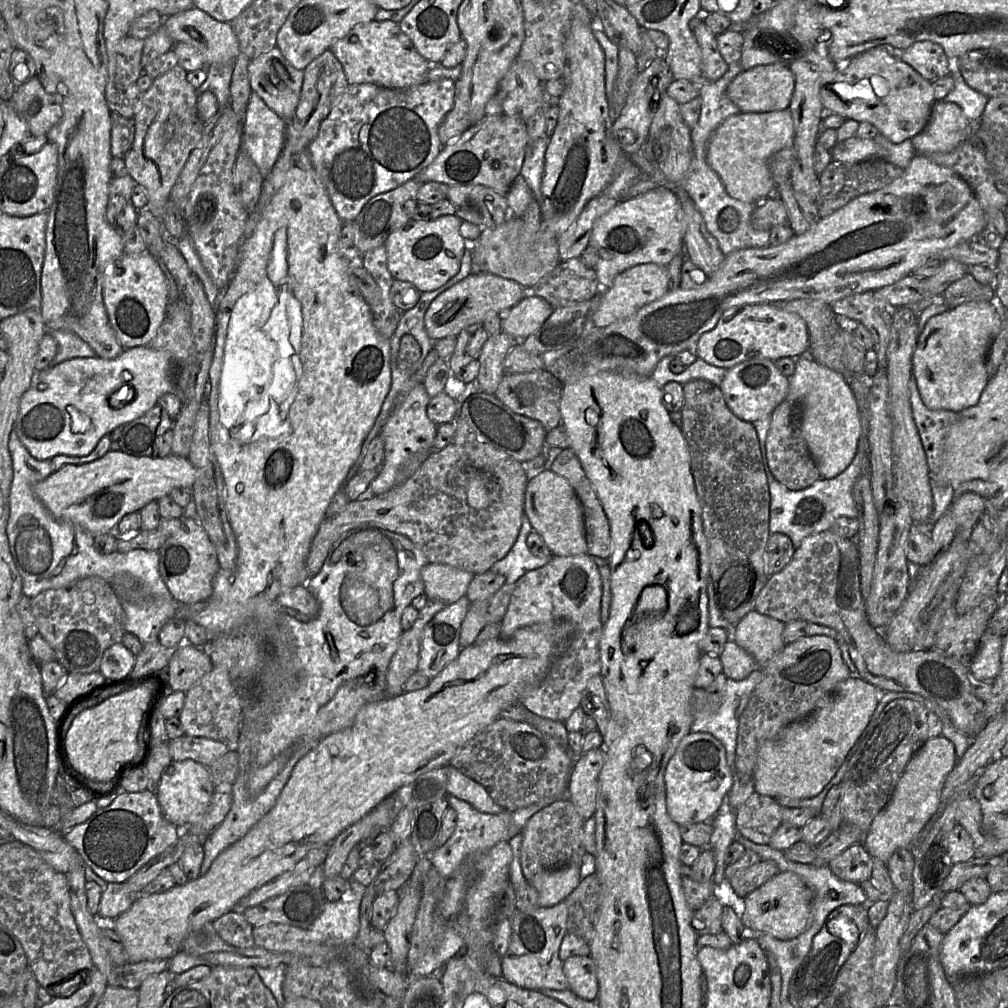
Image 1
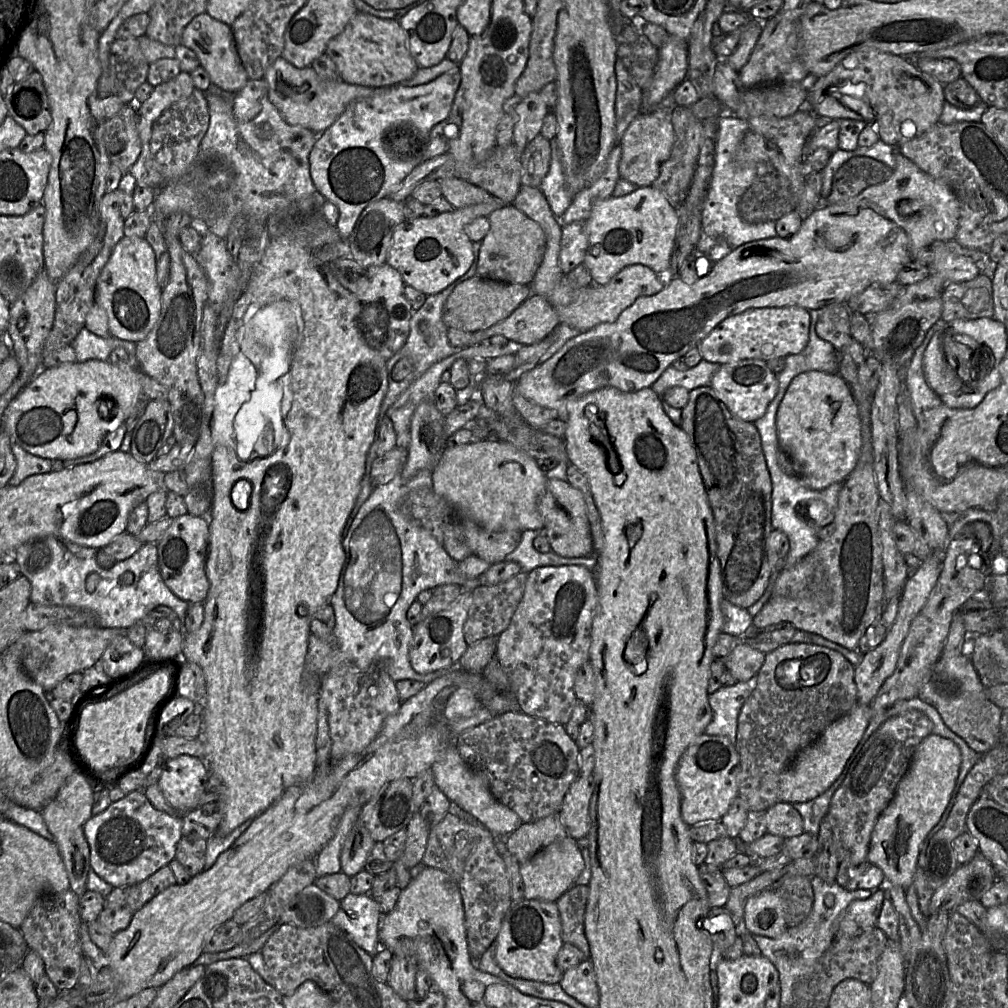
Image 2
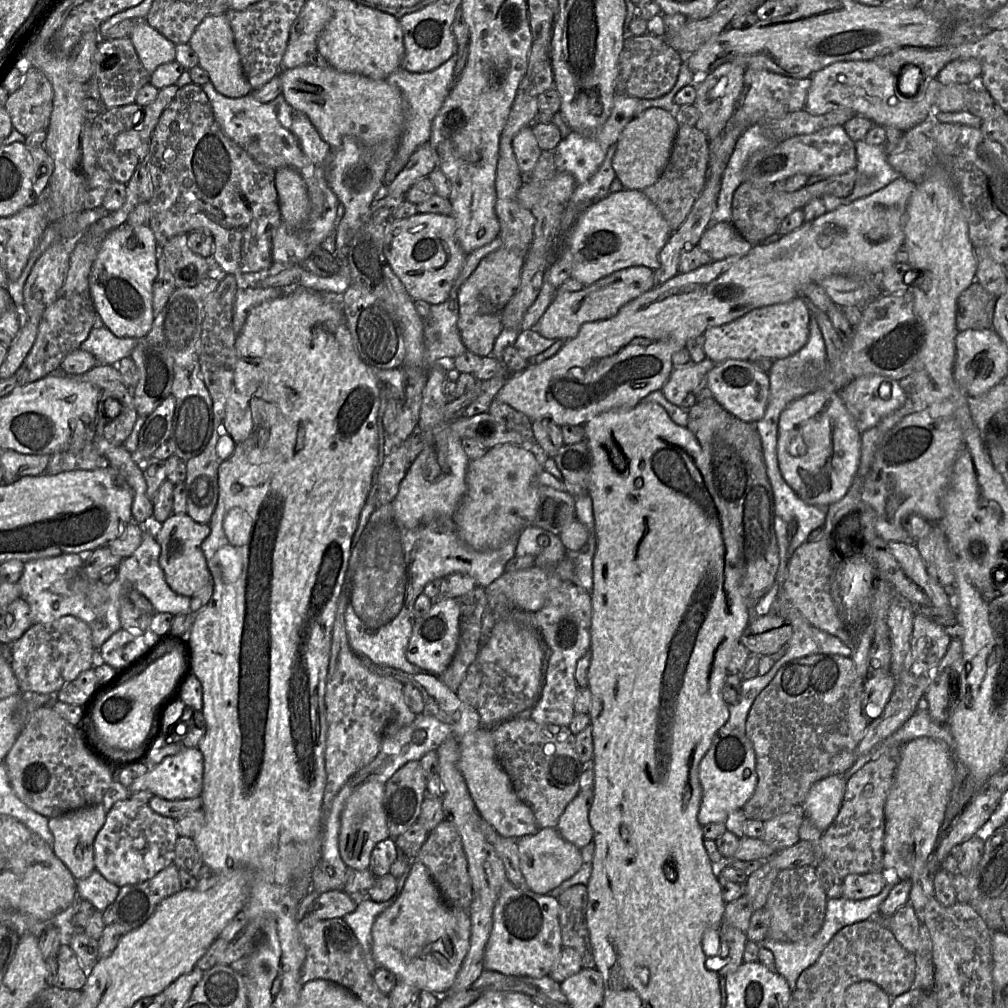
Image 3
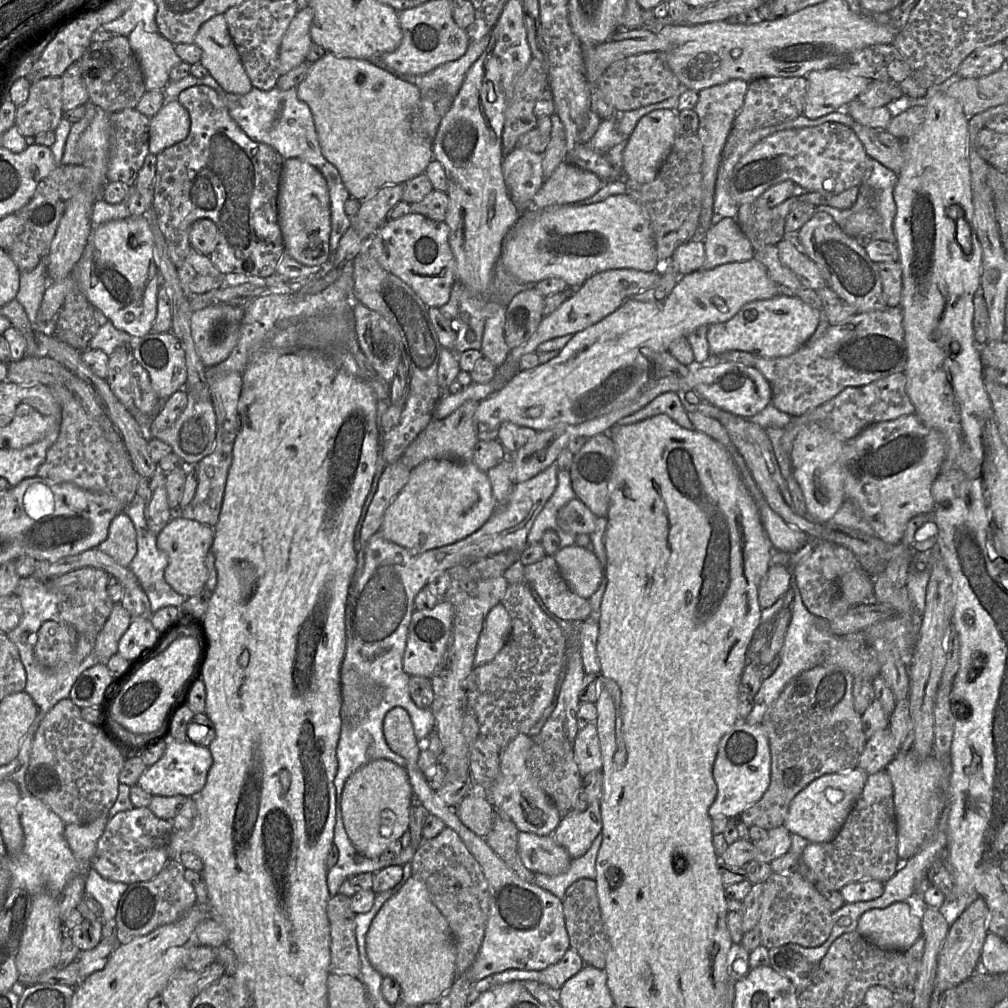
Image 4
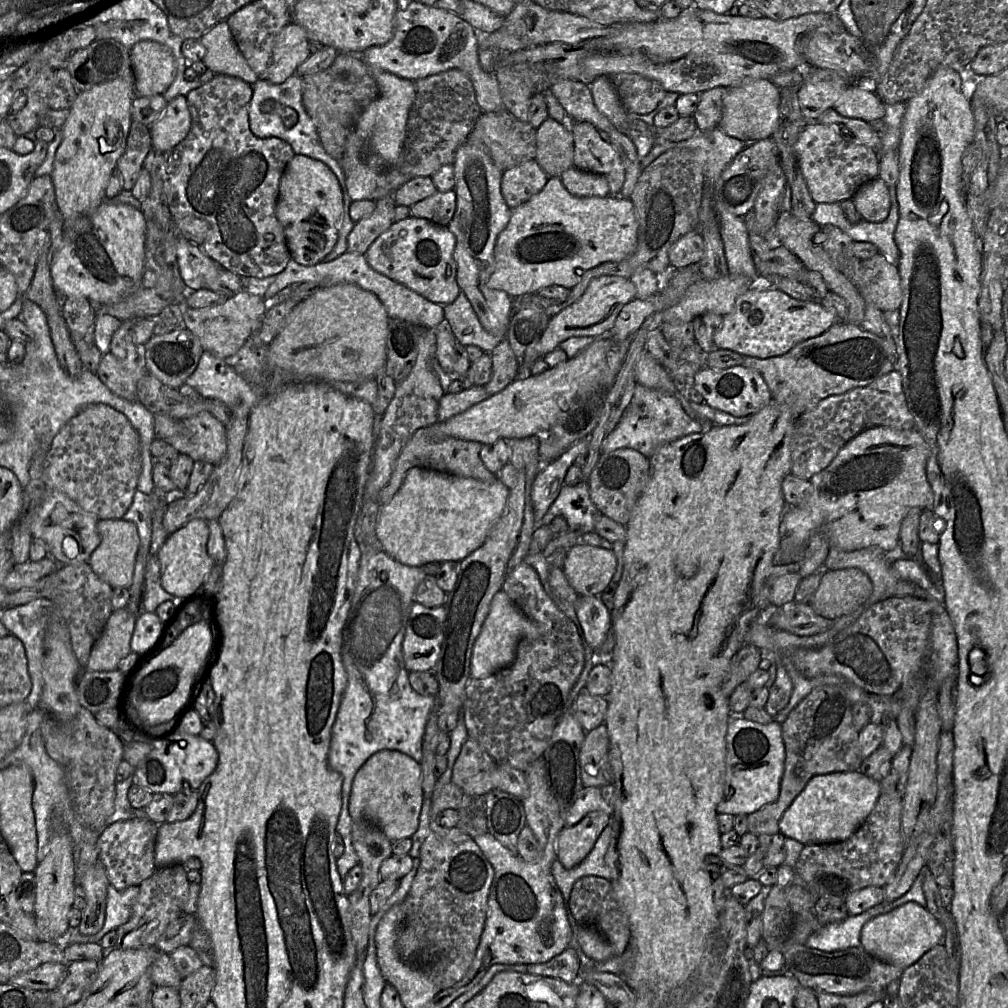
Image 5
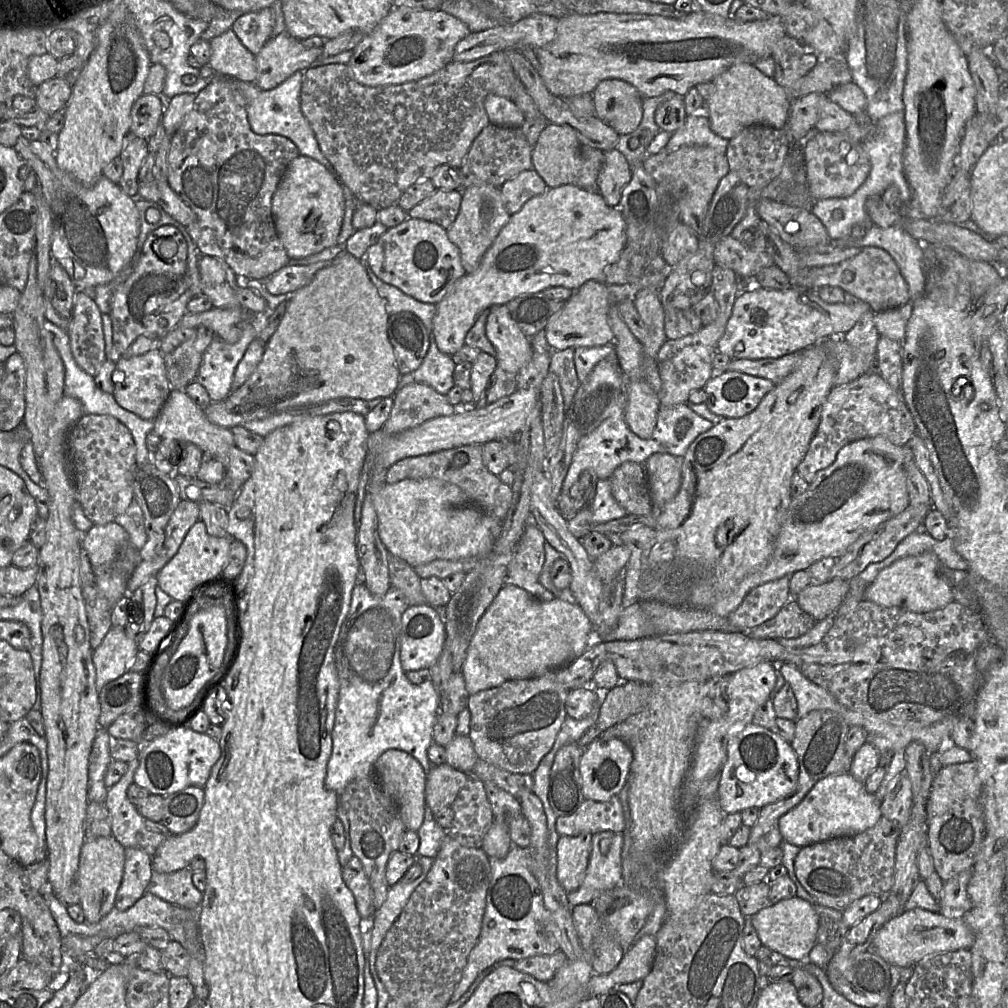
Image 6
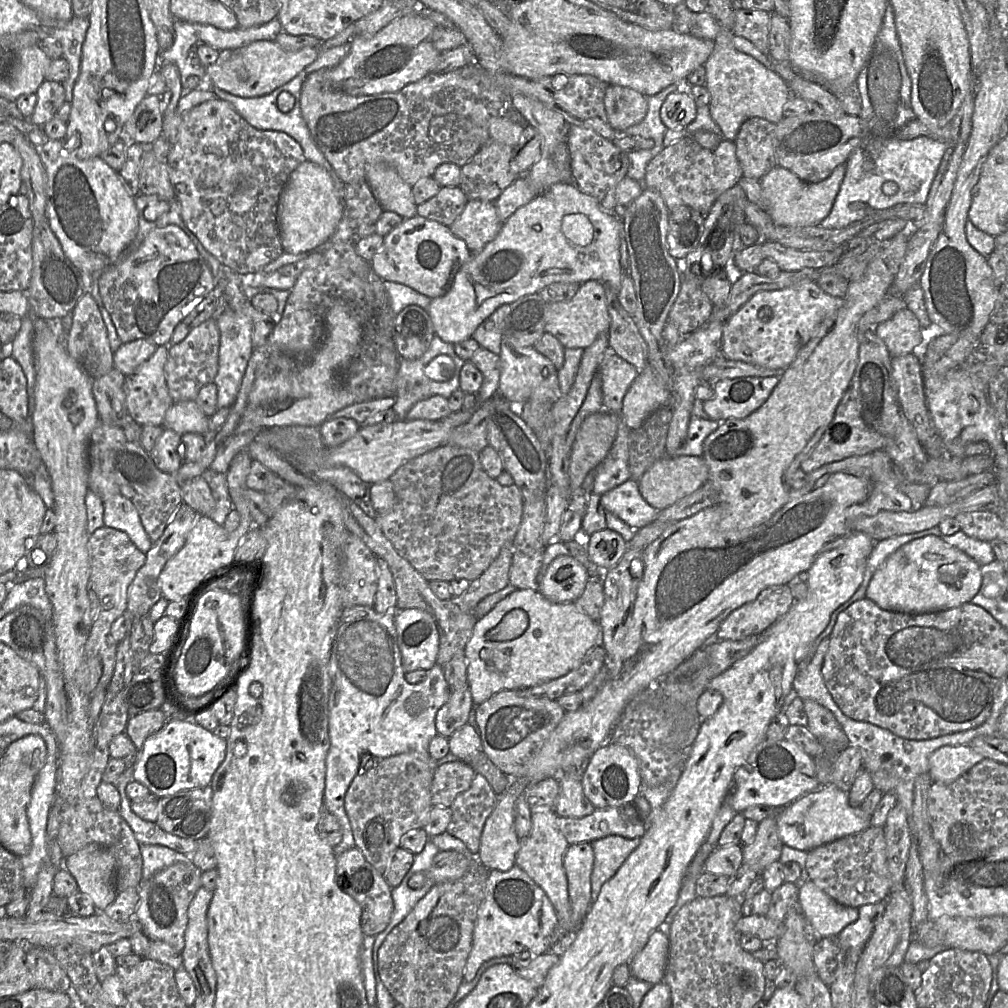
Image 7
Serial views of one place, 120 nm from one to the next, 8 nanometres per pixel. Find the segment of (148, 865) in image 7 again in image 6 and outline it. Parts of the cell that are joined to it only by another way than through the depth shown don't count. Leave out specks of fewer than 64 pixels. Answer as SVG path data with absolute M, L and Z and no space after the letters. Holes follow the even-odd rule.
M186 867L172 873L152 873L147 891L189 910L199 909L203 893L192 881L193 872Z

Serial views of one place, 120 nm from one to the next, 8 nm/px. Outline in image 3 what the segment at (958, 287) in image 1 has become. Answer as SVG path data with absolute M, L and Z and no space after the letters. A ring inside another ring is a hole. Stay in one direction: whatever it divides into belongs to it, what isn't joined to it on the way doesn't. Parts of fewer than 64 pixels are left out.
M975 280L957 299L958 331L993 328L995 302L996 298Z

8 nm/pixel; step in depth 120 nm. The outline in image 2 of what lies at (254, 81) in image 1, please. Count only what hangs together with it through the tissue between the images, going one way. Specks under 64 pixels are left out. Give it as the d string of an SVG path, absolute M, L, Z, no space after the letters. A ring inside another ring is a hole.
M282 56L268 68L263 79L268 84L268 99L290 125L302 126L322 134L352 102L372 95L375 88L351 85L320 78L312 67L298 69Z

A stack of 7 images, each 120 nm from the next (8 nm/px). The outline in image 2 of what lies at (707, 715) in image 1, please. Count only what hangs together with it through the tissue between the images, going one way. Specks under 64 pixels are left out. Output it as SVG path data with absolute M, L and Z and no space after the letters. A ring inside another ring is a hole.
M758 677L734 685L722 686L709 694L708 700L713 718L704 730L704 734L725 736L736 746L738 716L747 698L755 689Z

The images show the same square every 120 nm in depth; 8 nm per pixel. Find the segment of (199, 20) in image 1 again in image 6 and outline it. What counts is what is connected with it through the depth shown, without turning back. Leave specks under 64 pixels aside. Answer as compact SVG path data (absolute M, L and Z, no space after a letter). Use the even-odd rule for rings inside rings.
M233 30L209 41L211 56L208 62L216 74L254 83L257 78L255 56L241 43Z

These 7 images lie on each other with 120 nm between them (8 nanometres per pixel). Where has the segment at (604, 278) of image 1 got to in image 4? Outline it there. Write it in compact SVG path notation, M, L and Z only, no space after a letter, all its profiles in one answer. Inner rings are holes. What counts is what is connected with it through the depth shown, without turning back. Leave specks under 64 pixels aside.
M627 193L612 195L603 201L593 204L566 204L553 205L543 209L526 209L503 240L501 261L507 272L523 283L536 284L543 279L556 277L564 280L568 287L571 288L579 288L593 275L607 270L636 269L644 272L651 272L660 269L662 266L656 253L655 242L649 221L639 204Z

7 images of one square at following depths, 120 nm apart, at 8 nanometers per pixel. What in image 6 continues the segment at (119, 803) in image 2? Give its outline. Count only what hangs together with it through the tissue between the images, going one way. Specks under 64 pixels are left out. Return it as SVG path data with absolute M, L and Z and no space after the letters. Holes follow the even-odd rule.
M125 847L124 873L116 894L115 907L125 911L147 891L152 876L152 857L136 847Z

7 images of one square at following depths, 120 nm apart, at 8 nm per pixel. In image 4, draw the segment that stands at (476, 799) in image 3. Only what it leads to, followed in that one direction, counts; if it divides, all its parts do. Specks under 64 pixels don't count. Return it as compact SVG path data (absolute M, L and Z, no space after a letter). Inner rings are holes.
M520 734L502 749L499 754L499 775L488 790L481 792L487 797L495 810L504 813L515 824L519 832L553 836L562 816L549 797L538 786L527 768L527 753L532 744L533 736Z

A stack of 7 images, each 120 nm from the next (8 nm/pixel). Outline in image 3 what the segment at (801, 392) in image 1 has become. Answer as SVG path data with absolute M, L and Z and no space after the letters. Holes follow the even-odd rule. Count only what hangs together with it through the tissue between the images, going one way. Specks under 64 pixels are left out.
M816 390L792 401L781 413L778 426L778 464L786 483L806 503L830 506L847 493L861 460L861 433L836 392Z

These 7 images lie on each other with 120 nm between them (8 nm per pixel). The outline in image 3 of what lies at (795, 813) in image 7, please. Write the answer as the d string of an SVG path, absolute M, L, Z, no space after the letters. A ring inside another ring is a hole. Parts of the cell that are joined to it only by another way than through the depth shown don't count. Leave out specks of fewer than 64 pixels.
M829 775L811 786L801 805L804 815L822 833L839 813L846 783L844 775Z

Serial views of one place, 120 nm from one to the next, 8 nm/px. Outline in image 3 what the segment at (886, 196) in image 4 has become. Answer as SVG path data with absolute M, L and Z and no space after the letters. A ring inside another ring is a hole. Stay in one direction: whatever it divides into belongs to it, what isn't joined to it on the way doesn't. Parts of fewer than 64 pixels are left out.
M865 139L855 143L857 178L852 193L844 198L826 194L822 197L827 211L877 192L900 175L887 160L887 146L871 145Z

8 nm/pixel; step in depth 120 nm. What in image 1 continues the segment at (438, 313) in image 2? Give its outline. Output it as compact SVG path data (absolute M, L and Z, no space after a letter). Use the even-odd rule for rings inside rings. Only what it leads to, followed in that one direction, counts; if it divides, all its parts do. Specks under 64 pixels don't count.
M465 240L466 249L461 260L461 266L456 275L449 279L440 288L430 291L421 292L417 304L403 312L402 317L397 325L395 333L390 339L390 369L391 369L391 386L389 392L383 402L380 413L377 416L375 424L368 434L368 439L361 451L365 451L372 438L376 438L382 431L382 428L392 412L400 405L406 398L411 389L415 386L415 372L421 367L425 358L431 350L434 350L434 339L431 339L424 326L424 316L430 303L440 294L451 288L456 283L462 281L471 274L472 269L472 253L471 251L477 246L476 241Z

